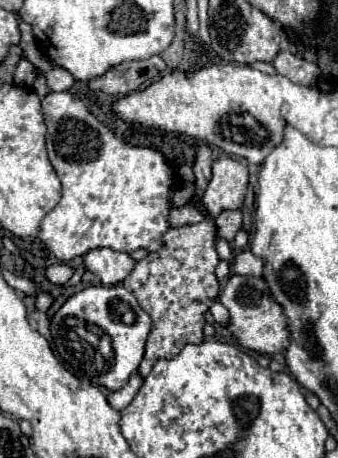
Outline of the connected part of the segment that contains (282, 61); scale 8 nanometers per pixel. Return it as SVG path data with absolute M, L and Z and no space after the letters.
M279 52L273 60L273 66L279 74L287 76L289 80L293 80L297 84L305 84L305 86L315 84L317 76L319 76L317 64L307 62L299 56L293 56L291 52Z

